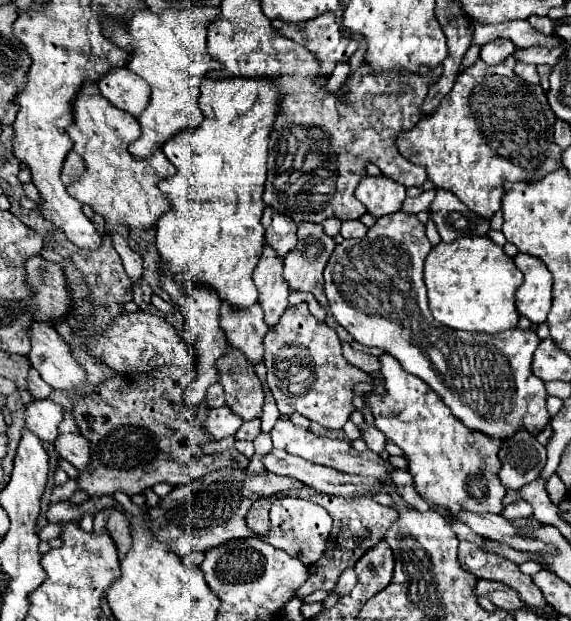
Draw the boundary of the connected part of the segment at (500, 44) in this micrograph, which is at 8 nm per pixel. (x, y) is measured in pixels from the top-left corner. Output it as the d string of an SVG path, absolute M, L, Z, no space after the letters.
M499 39L499 41L491 41L491 43L487 43L487 45L481 47L481 59L483 59L487 65L499 65L499 63L505 61L513 51L515 51L515 45L511 45L511 41Z

